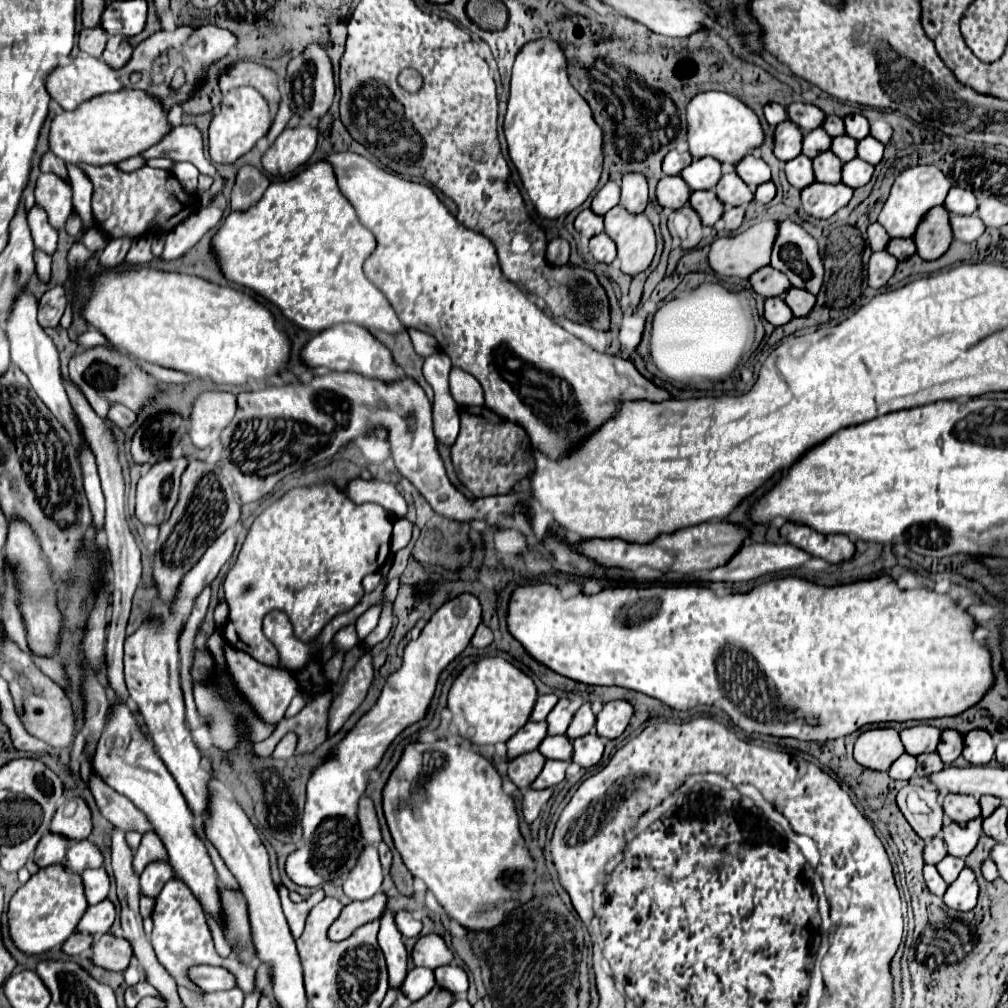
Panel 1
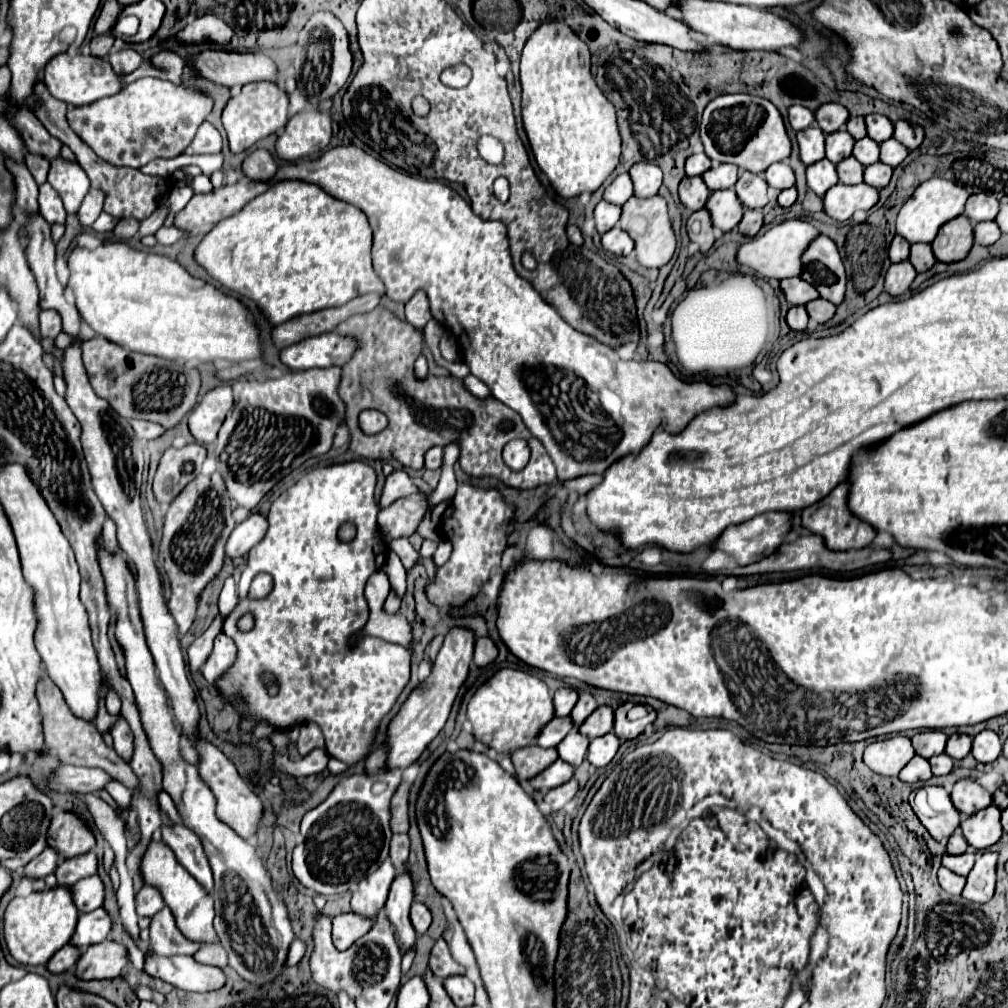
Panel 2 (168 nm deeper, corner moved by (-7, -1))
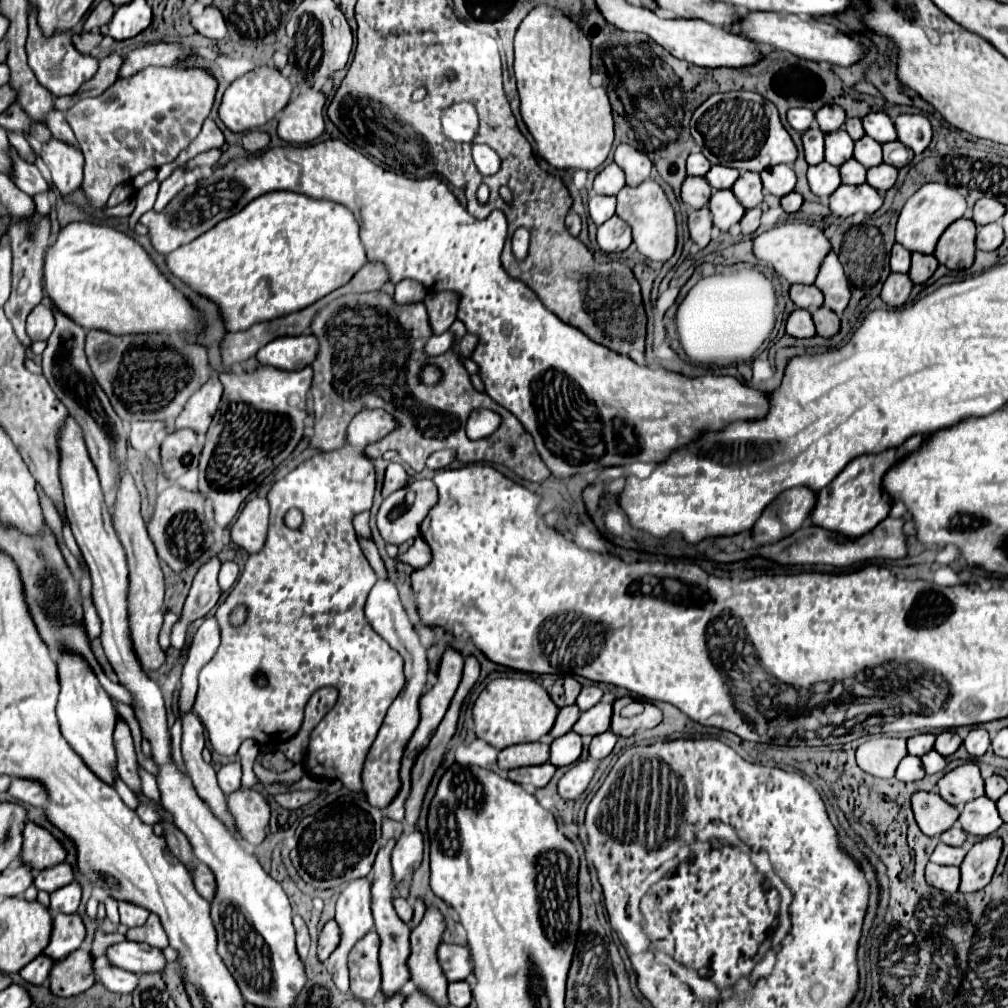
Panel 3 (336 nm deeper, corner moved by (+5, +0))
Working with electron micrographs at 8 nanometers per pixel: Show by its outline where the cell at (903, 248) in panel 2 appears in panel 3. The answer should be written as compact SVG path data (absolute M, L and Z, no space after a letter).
M894 244L892 254L890 254L890 268L892 272L902 272L906 274L910 270L910 252L906 248L902 248L900 244Z

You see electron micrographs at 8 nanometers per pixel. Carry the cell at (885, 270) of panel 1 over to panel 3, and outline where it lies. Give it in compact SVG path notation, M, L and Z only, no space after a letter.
M892 272L888 276L888 280L884 282L884 288L882 288L880 298L888 306L892 306L892 308L900 308L906 302L910 302L912 288L914 288L914 282L910 280L908 274L896 274L896 272Z

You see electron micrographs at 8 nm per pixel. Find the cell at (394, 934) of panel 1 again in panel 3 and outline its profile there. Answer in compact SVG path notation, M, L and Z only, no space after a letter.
M414 828L404 832L392 852L392 868L394 868L394 882L412 876L412 872L420 866L424 854L424 834Z

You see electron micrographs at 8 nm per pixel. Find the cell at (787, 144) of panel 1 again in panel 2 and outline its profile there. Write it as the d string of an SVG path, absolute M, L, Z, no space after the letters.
M812 125L810 129L802 129L796 133L798 149L800 149L800 161L810 165L820 159L824 159L824 133L820 127Z

